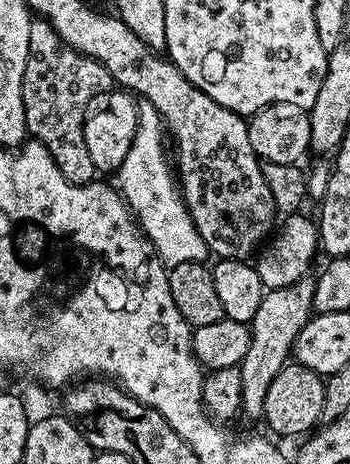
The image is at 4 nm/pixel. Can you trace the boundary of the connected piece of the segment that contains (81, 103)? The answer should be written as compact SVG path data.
M36 18L32 22L29 29L29 57L25 61L23 78L27 134L34 142L49 149L57 169L61 169L61 177L73 185L89 183L96 178L97 170L86 149L83 125L95 103L94 99L99 94L98 99L110 92L112 87L111 74L102 63L65 45L65 41L61 41L46 19Z

